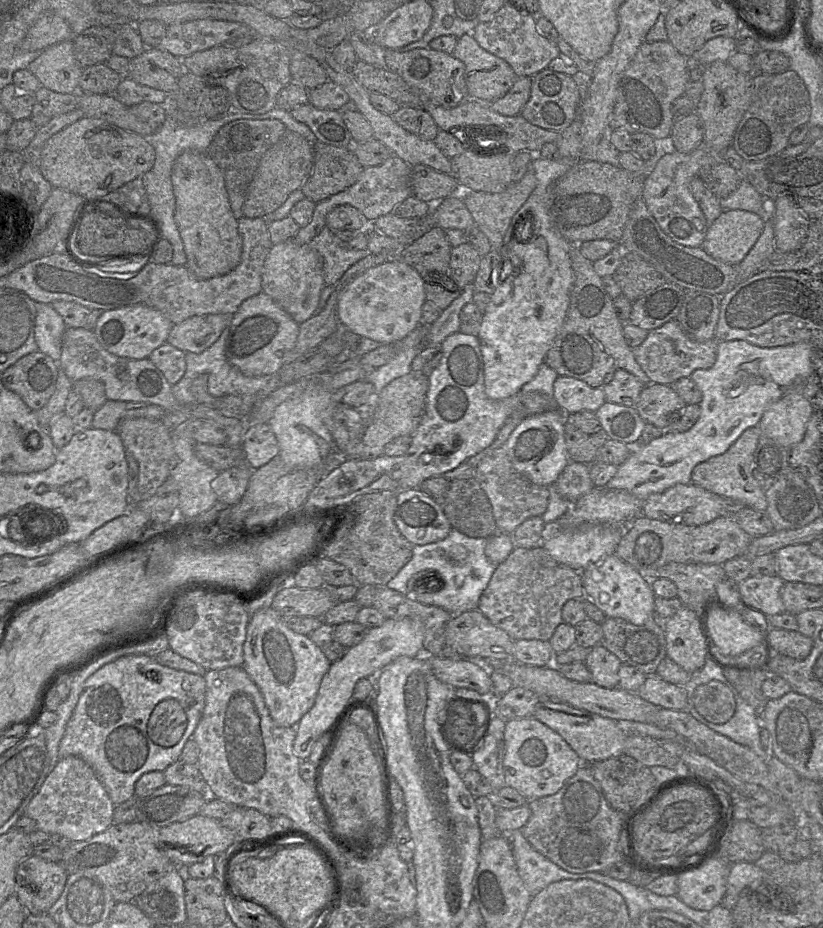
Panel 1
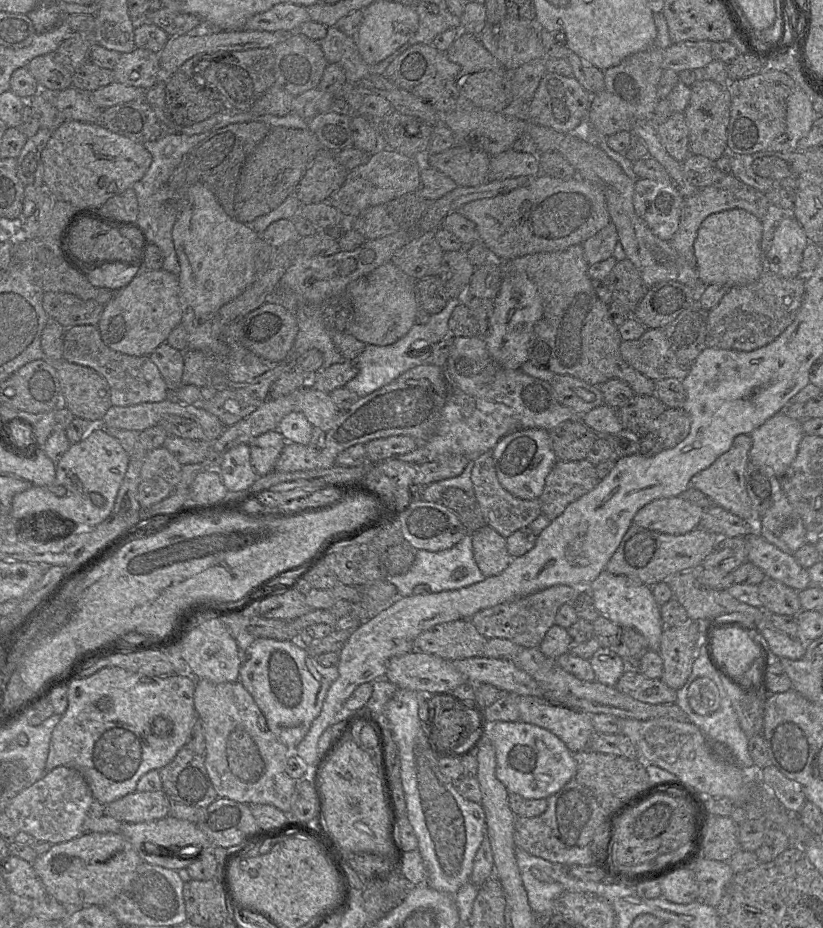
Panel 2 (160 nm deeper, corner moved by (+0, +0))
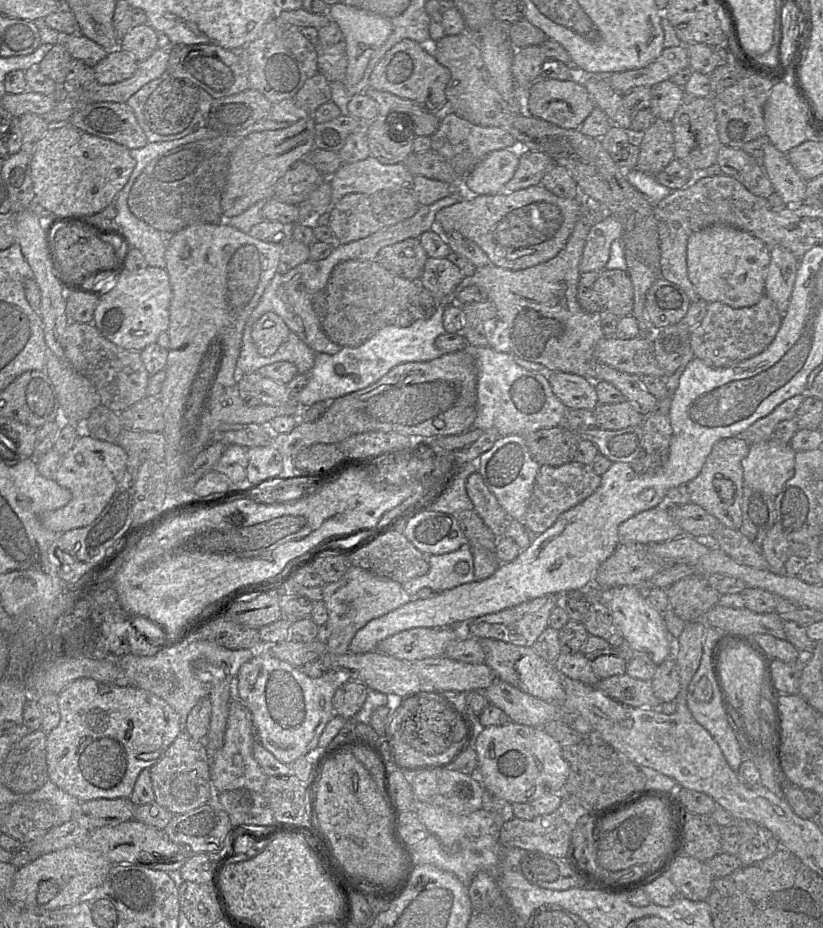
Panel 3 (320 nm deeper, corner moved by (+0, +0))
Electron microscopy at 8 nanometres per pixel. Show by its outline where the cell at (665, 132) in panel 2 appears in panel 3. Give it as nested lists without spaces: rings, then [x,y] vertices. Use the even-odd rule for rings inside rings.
[[[657,119],[640,135],[634,135],[639,145],[636,168],[653,175],[663,171],[674,156],[674,135],[671,121]]]

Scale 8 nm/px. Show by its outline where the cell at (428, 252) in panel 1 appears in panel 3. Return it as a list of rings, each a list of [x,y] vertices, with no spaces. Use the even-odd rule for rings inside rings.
[[[408,238],[396,244],[382,248],[379,251],[376,260],[371,261],[378,262],[385,269],[402,278],[419,280],[428,258],[429,257],[422,247],[420,240],[418,238]]]

